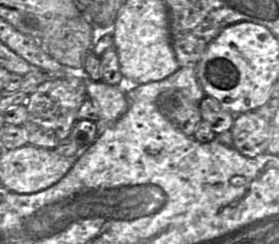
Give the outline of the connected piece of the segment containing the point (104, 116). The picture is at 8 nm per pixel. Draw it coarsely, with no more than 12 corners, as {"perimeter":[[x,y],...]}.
{"perimeter":[[84,78],[87,97],[97,108],[97,137],[128,110],[117,85]]}

